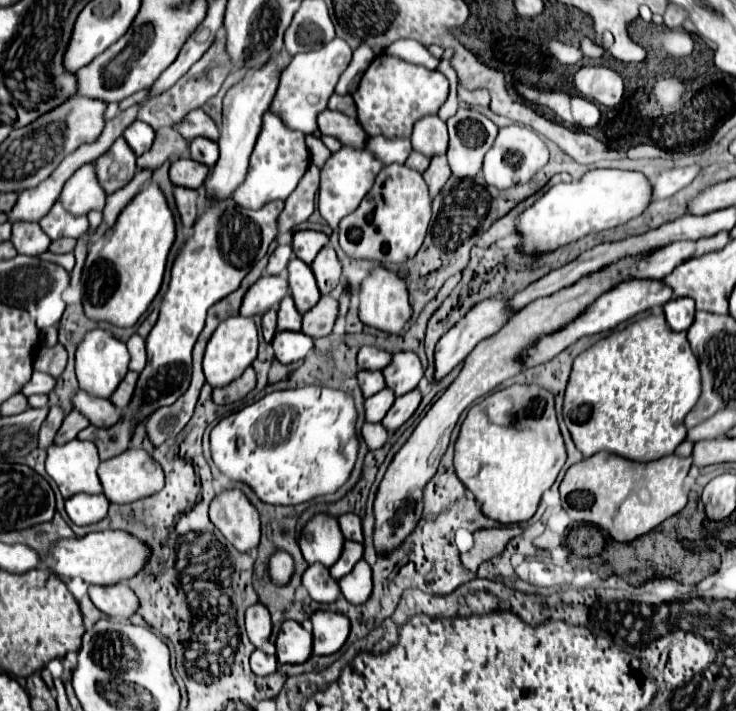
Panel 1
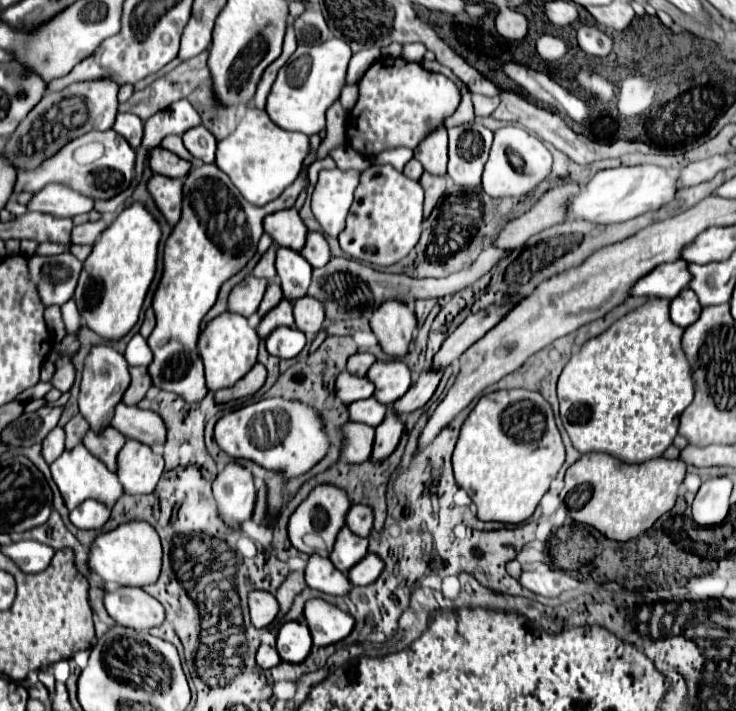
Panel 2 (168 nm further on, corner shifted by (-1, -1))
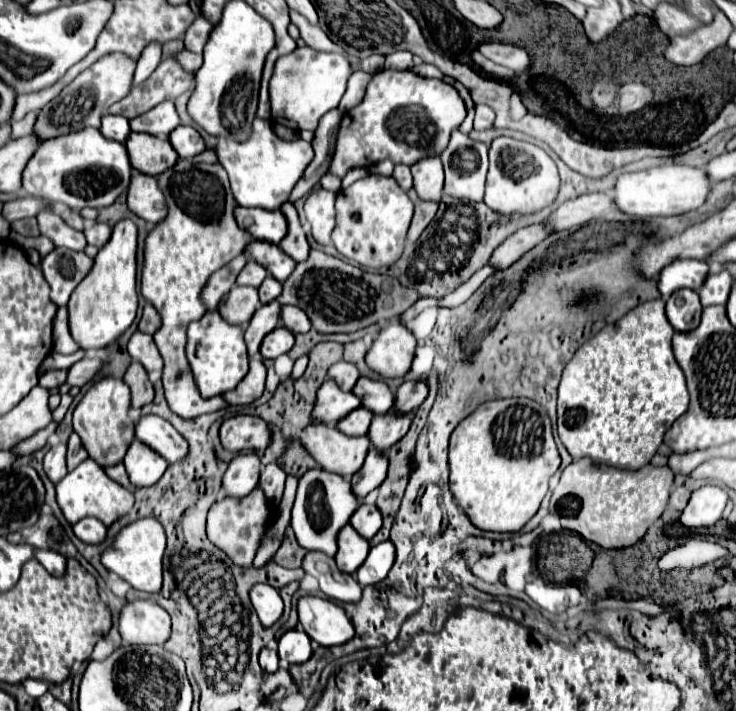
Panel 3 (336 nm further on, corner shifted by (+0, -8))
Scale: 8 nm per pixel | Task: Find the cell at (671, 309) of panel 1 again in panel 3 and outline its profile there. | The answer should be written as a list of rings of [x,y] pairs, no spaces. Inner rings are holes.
[[[677,290],[667,300],[667,318],[677,332],[687,332],[699,326],[701,302],[693,290]]]

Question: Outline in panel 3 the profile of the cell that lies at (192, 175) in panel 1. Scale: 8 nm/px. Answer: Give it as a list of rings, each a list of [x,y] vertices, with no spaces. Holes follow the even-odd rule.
[[[131,134],[129,140],[125,142],[131,164],[135,170],[155,176],[161,174],[169,168],[173,168],[179,160],[177,152],[173,150],[173,146],[165,140],[159,140],[151,134]]]

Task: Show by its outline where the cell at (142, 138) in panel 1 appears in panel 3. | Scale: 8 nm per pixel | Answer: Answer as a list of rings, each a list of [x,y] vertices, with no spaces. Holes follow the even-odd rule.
[[[107,114],[101,122],[101,134],[109,140],[117,140],[117,142],[127,142],[131,130],[129,130],[129,120],[121,118],[121,116],[113,116]]]

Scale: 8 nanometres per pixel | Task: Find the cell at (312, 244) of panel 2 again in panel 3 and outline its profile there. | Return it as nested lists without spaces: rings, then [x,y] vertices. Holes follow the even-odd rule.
[[[285,202],[281,206],[281,212],[285,214],[287,222],[289,222],[289,234],[281,240],[281,248],[295,260],[295,262],[305,262],[305,258],[309,256],[309,242],[307,242],[307,236],[299,224],[299,216],[297,216],[297,210],[291,202]]]

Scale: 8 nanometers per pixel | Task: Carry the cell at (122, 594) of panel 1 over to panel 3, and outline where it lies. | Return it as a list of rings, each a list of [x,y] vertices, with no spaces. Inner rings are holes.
[[[151,600],[127,602],[119,612],[119,634],[129,644],[163,646],[171,632],[169,614]]]

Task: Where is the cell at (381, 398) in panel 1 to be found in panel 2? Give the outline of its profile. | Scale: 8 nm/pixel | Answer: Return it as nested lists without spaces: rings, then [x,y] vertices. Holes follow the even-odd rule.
[[[368,397],[366,401],[354,401],[348,405],[350,421],[366,423],[370,427],[378,427],[384,421],[386,411],[388,407],[382,407],[382,403],[378,403],[374,397]]]

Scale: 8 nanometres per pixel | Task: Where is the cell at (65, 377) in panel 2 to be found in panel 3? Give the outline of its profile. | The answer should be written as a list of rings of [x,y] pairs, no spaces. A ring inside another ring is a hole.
[[[83,358],[83,360],[75,362],[67,372],[67,384],[71,388],[85,386],[99,372],[101,366],[103,366],[103,360],[99,360],[99,358]]]

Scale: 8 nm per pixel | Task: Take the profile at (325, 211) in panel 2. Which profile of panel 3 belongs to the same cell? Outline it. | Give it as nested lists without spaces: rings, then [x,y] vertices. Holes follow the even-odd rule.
[[[313,190],[305,200],[305,216],[311,224],[313,238],[327,246],[331,242],[331,230],[335,226],[335,192],[329,190]]]

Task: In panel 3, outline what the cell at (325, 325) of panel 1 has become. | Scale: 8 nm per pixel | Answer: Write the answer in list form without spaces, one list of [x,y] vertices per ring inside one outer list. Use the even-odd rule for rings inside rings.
[[[283,306],[281,308],[281,322],[285,328],[289,328],[293,334],[305,334],[313,326],[309,324],[307,314],[299,306]]]

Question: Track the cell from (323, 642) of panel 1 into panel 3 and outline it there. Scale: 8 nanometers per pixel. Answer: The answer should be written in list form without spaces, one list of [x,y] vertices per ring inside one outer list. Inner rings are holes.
[[[305,596],[297,604],[299,624],[311,640],[321,646],[339,646],[353,638],[355,630],[345,610],[331,600],[319,596]]]

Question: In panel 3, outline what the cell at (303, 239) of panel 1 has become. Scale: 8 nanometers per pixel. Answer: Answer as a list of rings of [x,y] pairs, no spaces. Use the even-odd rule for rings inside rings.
[[[237,206],[237,224],[253,234],[255,240],[269,244],[279,244],[287,234],[287,222],[281,210],[261,210],[261,208],[241,208]]]

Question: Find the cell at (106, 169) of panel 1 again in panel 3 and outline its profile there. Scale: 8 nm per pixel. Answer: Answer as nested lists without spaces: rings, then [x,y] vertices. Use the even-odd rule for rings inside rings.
[[[85,128],[61,138],[43,142],[23,170],[23,190],[29,196],[61,202],[69,208],[111,206],[131,180],[131,162],[125,146],[105,138],[97,128]]]

